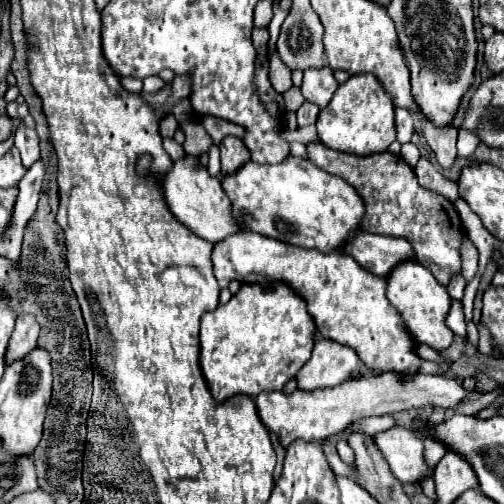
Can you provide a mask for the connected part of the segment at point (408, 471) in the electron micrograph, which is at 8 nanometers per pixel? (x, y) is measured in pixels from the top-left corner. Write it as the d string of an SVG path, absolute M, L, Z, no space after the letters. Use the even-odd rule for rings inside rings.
M395 426L375 436L375 444L383 452L395 478L403 484L415 484L423 478L433 478L433 468L427 466L423 456L423 436L419 432Z

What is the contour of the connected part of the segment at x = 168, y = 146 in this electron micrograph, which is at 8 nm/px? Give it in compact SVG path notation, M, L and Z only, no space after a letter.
M163 138L163 147L174 162L185 155L183 146L175 142L174 139Z

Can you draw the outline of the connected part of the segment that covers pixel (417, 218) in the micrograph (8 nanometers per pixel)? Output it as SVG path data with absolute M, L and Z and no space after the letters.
M309 144L309 160L325 172L331 172L351 184L357 194L365 202L365 216L361 228L371 234L383 236L399 236L405 238L415 254L417 262L433 272L439 284L447 286L449 278L461 270L459 246L463 240L463 230L451 222L451 210L445 210L445 198L437 192L421 188L415 172L407 166L401 156L393 156L389 152L371 154L371 156L353 156L345 152L331 150L323 144Z

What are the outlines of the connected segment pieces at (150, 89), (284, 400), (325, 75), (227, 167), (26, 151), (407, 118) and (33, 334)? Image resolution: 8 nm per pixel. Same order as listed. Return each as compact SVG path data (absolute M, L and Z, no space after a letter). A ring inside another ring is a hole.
M149 76L143 80L143 92L145 94L157 94L163 86L165 86L165 82L159 76Z
M415 374L411 380L403 380L401 376L363 376L359 380L347 380L335 388L303 392L295 390L293 394L283 392L261 392L253 400L257 404L257 414L263 426L269 432L279 436L283 448L287 448L293 440L325 440L333 434L345 430L351 422L357 422L367 416L381 416L381 414L395 414L399 410L409 408L423 408L423 406L439 406L445 410L455 410L459 402L469 398L461 382L451 376L425 376Z
M325 66L321 70L307 70L305 72L301 92L303 92L307 102L313 102L313 104L319 106L319 110L323 110L331 102L333 92L337 90L337 86L339 84L333 78L331 68Z
M227 136L221 142L219 150L221 150L221 174L219 174L221 178L235 174L247 162L247 148L243 148L241 138Z
M19 126L15 132L15 146L21 152L21 162L25 168L31 168L39 160L39 138L33 128Z
M395 108L395 124L397 124L397 140L401 144L409 142L415 132L415 126L413 126L411 114L405 108Z
M21 314L17 318L15 332L9 340L9 348L7 348L7 356L5 356L7 364L21 360L21 356L31 352L37 346L37 336L39 336L39 322L35 320L35 316Z

